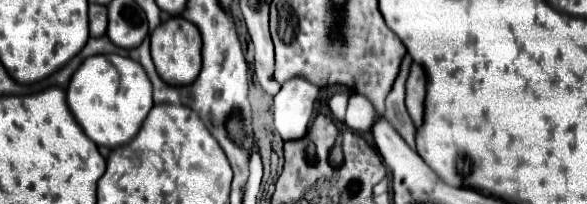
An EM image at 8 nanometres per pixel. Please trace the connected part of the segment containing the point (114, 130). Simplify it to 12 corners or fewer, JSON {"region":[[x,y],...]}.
{"region":[[93,55],[67,105],[97,145],[131,141],[153,107],[143,67]]}

